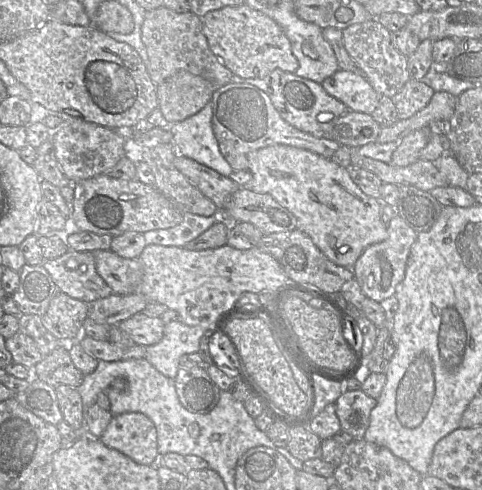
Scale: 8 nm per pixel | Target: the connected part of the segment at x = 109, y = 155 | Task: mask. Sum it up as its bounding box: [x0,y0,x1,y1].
[52,114,126,183]

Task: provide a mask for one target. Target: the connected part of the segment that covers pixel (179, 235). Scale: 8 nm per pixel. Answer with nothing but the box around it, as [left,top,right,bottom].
[143,213,220,247]

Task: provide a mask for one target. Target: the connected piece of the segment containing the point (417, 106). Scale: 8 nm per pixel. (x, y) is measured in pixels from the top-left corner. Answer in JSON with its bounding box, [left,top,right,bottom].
[392,79,435,120]

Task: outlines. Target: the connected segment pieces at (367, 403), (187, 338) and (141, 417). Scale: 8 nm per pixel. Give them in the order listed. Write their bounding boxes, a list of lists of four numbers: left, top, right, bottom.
[[335,389,377,440],[145,320,206,380],[99,412,157,465]]

